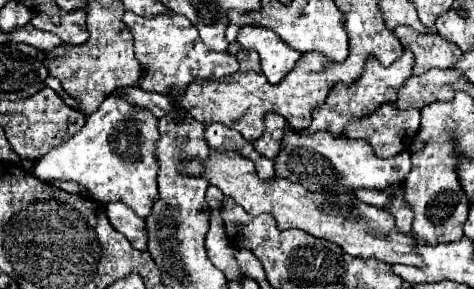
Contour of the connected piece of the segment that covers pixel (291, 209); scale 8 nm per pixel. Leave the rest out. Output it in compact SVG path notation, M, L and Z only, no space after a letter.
M210 152L208 160L204 162L204 178L218 186L224 196L230 196L234 202L238 202L250 216L258 214L272 214L280 230L298 228L304 230L316 238L330 240L338 244L346 254L358 256L358 258L376 258L386 264L422 264L420 256L412 252L414 240L410 234L402 234L392 224L392 216L388 212L368 206L360 202L356 196L346 194L316 194L304 190L298 182L288 182L284 178L264 182L258 178L254 164L236 154L236 152Z

